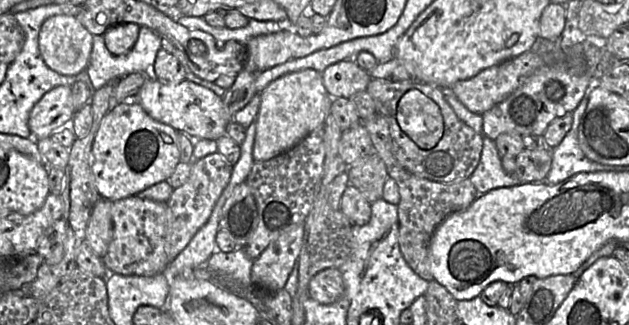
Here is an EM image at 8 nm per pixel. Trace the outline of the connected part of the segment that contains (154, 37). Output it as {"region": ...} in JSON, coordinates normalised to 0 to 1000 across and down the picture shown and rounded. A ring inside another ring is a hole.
{"region":[[[231,80],[223,83],[211,148],[189,172],[172,157],[164,108],[148,108],[146,157],[137,206],[137,255],[146,292],[165,262],[211,225],[229,225],[242,240],[240,212],[254,151],[256,111]]]}

